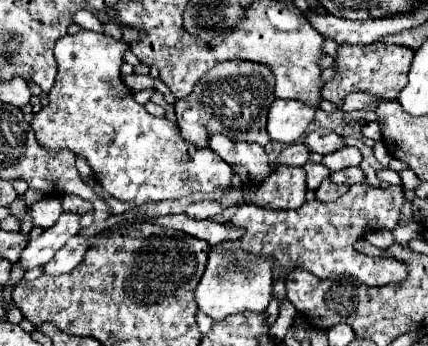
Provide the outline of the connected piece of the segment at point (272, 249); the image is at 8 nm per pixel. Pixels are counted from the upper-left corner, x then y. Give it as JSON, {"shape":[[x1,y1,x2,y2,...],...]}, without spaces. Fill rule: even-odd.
{"shape":[[352,185,338,201,306,201,300,209,294,211,272,211,244,203,228,221,230,225,244,227,244,237,236,241,222,241,220,245,214,245,214,249,244,249,256,255,276,257,276,273,272,273,274,279,286,279,290,271,302,267,318,279,350,275,364,285,380,287,386,283,399,283,408,275,405,263,390,257,368,257,364,253,358,253,354,249,354,243,368,231,396,229,402,203,402,187,376,189,370,185]]}

